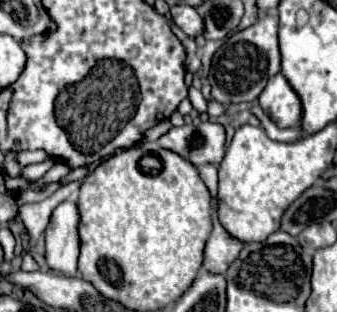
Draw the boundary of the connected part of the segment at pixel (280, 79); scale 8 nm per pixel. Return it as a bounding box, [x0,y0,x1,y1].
[259,74,301,128]

